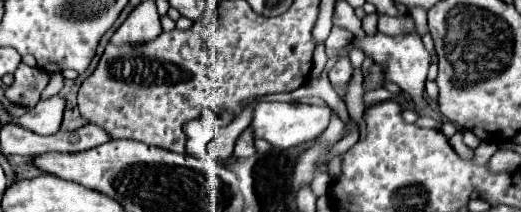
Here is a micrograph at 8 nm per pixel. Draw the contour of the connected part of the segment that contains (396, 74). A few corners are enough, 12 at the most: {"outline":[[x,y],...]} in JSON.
{"outline":[[417,33],[365,35],[359,45],[385,65],[385,81],[428,105],[433,55]]}

